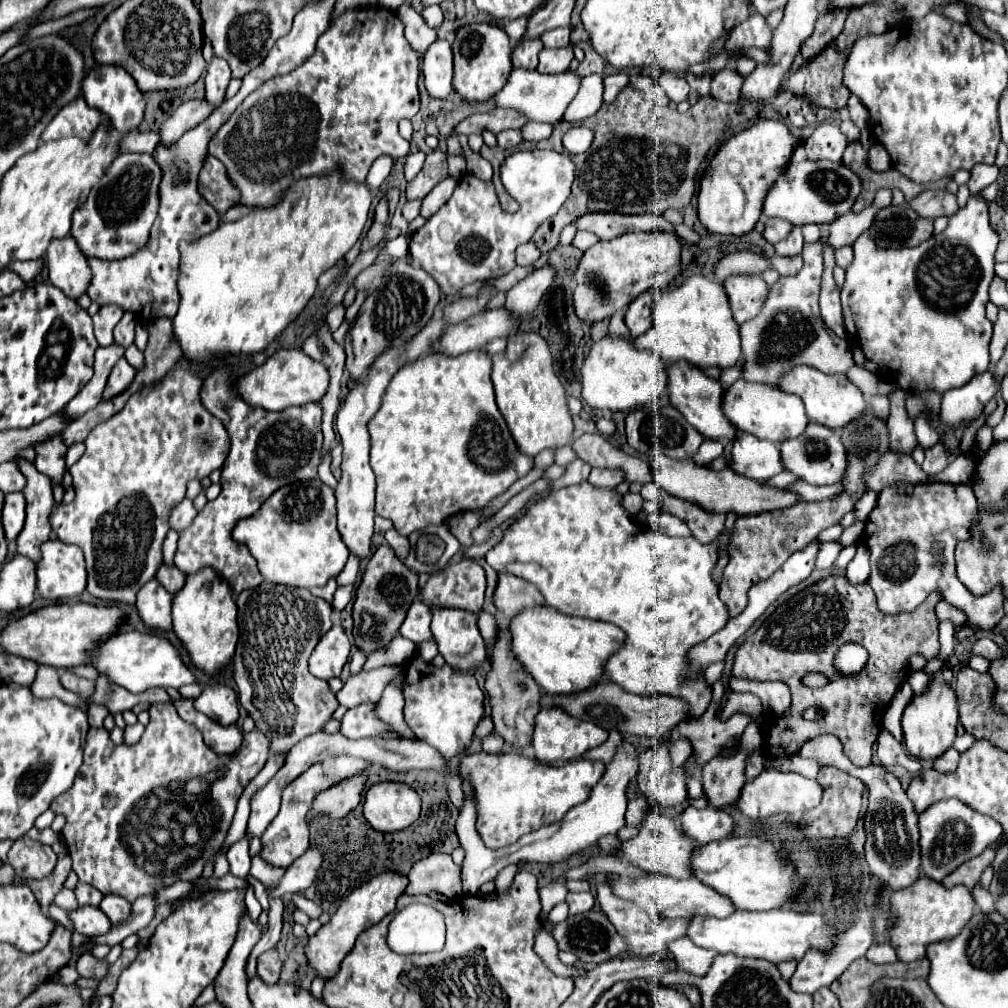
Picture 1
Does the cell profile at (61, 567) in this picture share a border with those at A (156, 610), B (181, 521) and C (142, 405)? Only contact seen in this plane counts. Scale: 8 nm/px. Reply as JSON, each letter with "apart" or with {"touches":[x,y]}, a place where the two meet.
{"A":"apart","B":"apart","C":{"touches":[83,557]}}

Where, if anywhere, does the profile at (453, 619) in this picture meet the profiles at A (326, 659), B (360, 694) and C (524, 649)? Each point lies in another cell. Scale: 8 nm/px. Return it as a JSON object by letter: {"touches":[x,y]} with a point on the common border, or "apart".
{"A":"apart","B":"apart","C":"apart"}

